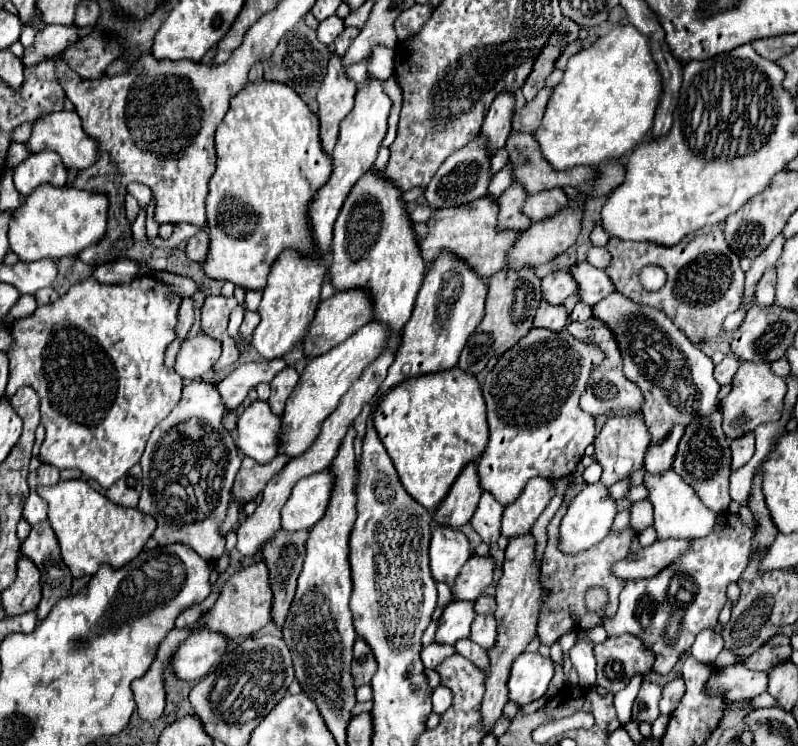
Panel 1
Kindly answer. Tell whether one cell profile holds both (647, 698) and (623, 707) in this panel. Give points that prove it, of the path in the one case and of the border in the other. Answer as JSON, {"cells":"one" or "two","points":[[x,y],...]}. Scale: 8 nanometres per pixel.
{"cells":"two","points":[[632,721],[633,704],[635,703],[635,698],[639,693],[641,684],[645,681],[645,679]]}

